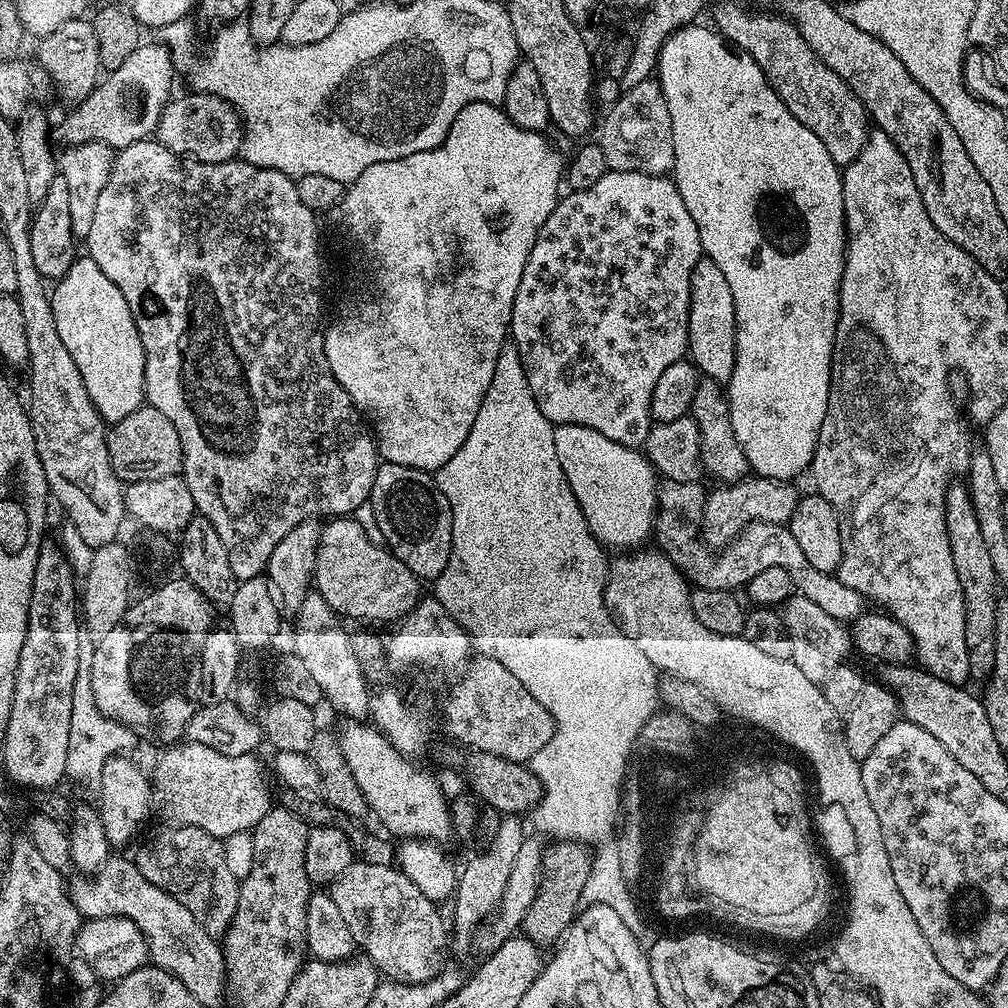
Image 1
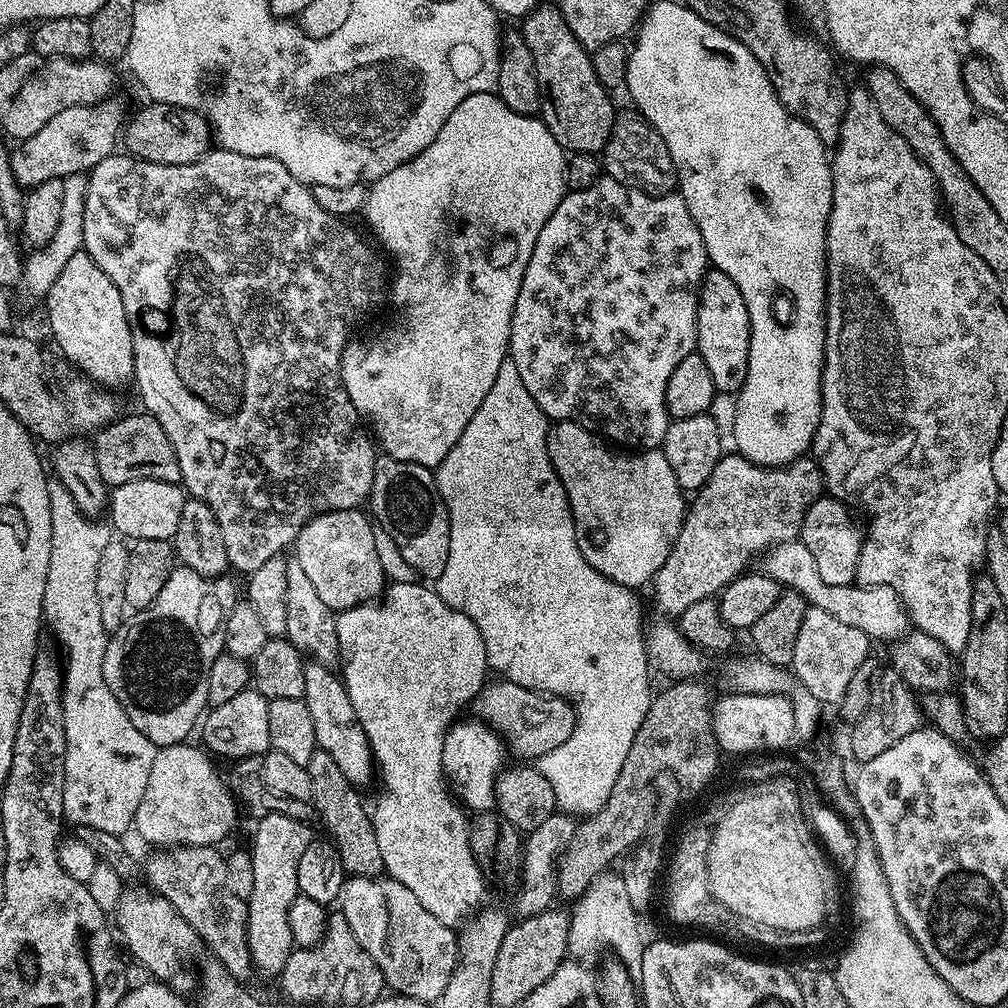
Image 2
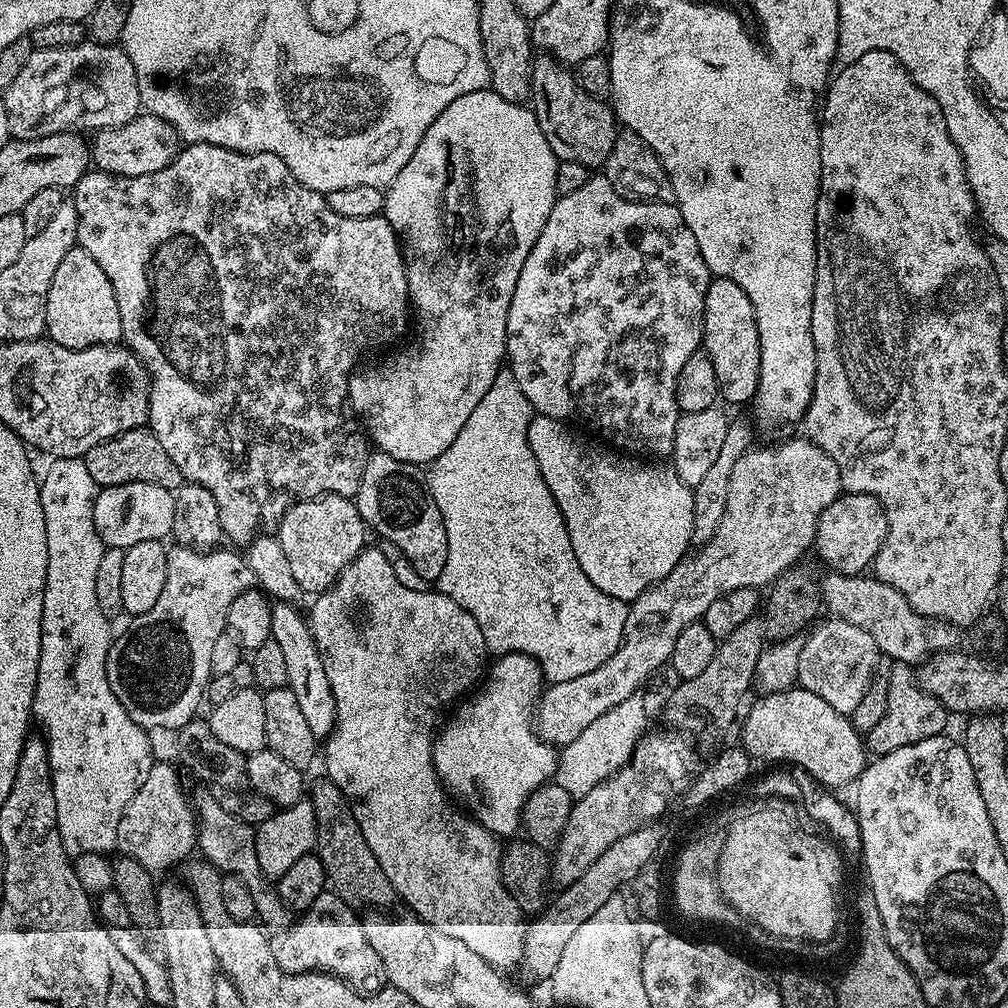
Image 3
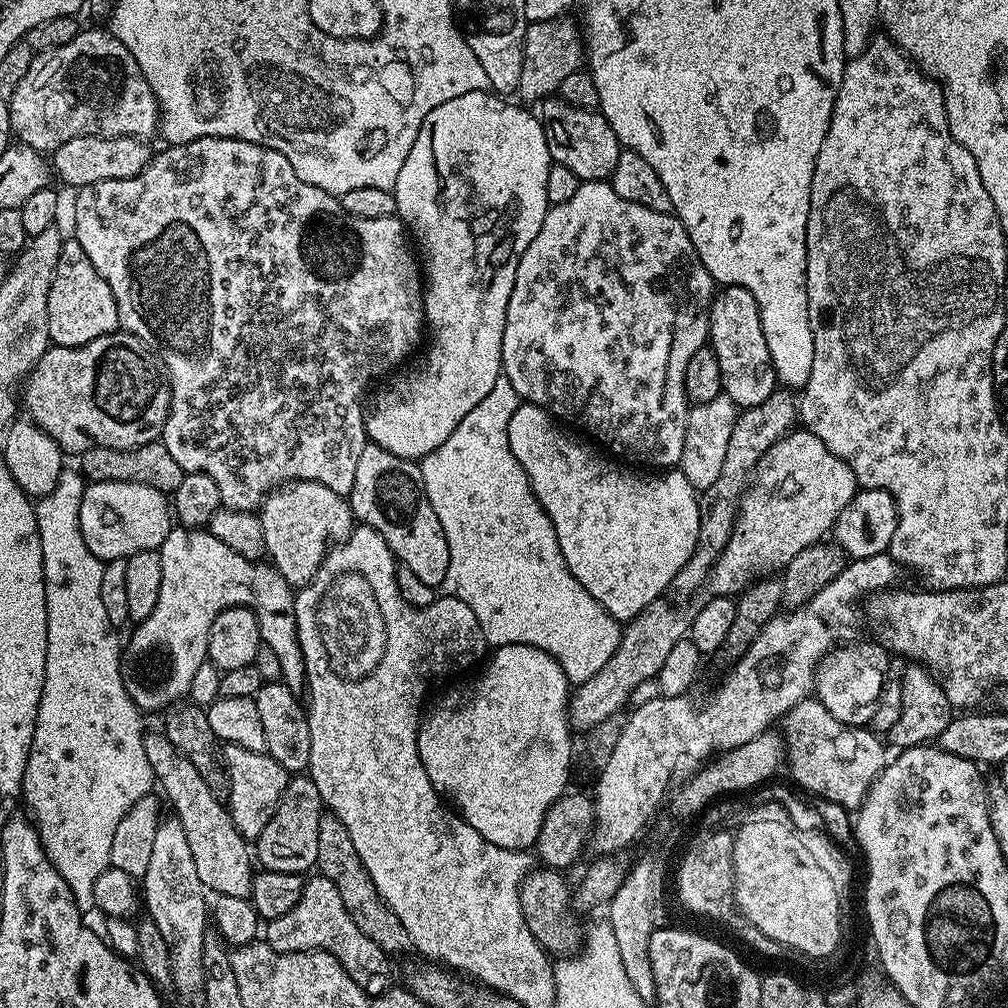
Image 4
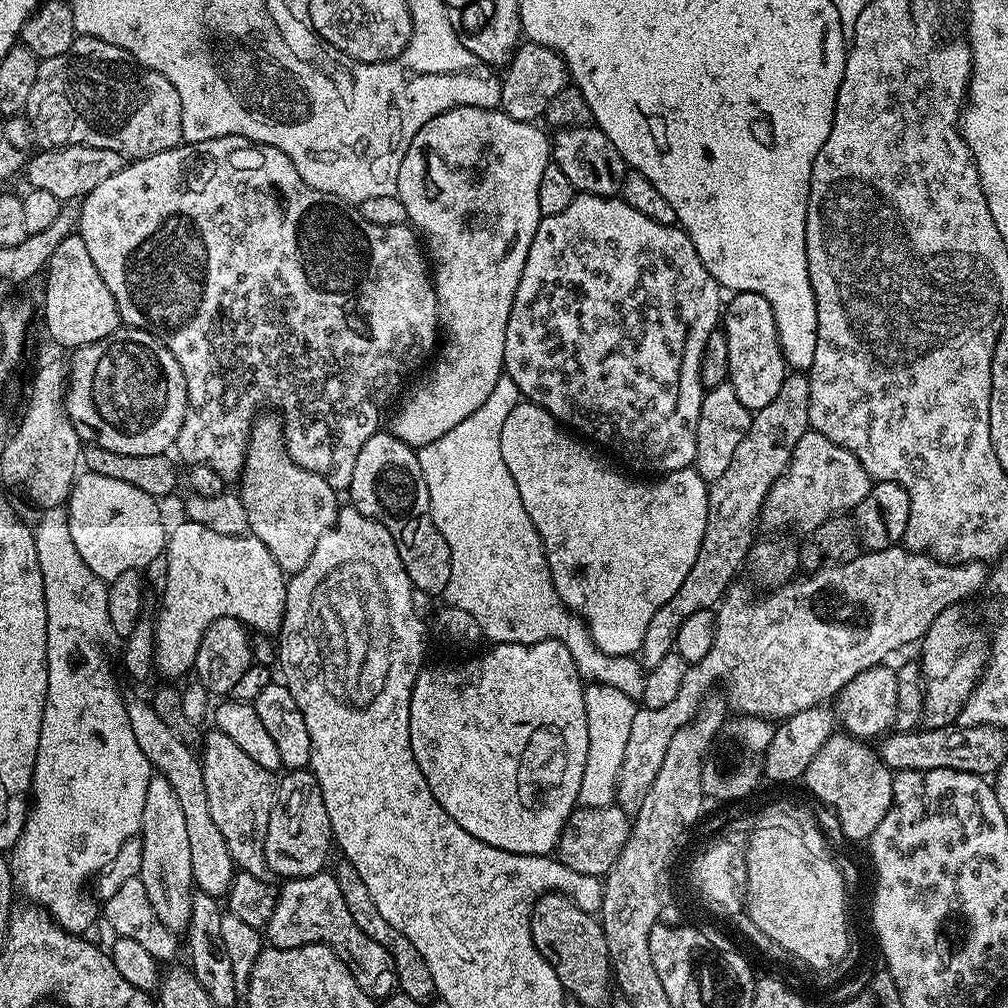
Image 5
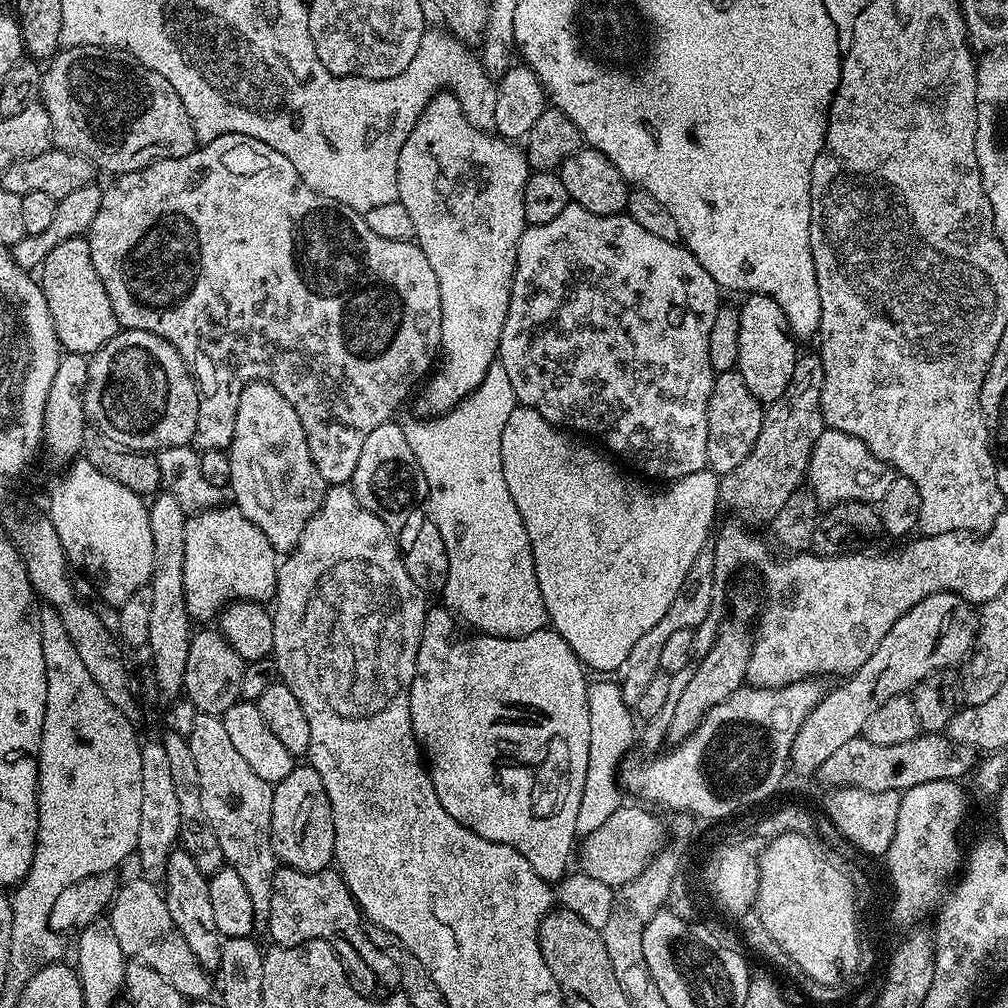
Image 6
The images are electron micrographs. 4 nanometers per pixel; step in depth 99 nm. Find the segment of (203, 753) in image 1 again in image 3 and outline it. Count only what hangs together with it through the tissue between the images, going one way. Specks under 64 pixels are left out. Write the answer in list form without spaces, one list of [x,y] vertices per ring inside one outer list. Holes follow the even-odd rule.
[[[156,762],[153,763],[150,774],[146,774],[146,782],[138,786],[138,794],[130,798],[130,806],[122,810],[116,848],[121,857],[132,857],[148,872],[159,874],[174,867],[176,863],[179,865],[187,861],[193,855],[197,847],[197,827],[193,805],[180,789],[179,774],[170,765]]]

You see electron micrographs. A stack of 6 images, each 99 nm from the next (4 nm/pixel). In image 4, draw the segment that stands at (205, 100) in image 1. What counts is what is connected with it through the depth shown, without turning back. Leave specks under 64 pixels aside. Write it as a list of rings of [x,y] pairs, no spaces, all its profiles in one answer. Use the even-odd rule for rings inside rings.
[[[79,136],[70,138],[70,142],[62,142],[50,156],[50,168],[64,184],[69,184],[72,190],[79,190],[90,186],[94,182],[106,182],[107,180],[121,180],[122,178],[134,178],[138,175],[148,161],[153,159],[154,152],[147,148],[143,139],[134,136]]]

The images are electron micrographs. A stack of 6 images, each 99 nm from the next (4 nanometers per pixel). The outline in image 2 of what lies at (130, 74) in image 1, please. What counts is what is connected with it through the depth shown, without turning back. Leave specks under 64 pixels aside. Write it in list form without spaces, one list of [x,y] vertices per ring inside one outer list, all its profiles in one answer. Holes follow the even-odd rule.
[[[109,98],[98,104],[79,104],[58,110],[38,134],[29,140],[21,140],[11,149],[14,178],[25,189],[47,180],[58,180],[78,172],[87,173],[102,158],[117,151],[118,141],[126,123],[124,104],[117,98]]]

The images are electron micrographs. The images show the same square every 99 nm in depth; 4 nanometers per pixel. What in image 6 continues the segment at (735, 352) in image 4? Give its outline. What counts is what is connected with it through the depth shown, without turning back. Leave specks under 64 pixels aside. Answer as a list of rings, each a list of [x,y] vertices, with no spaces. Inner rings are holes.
[[[748,294],[743,300],[744,304],[739,305],[736,368],[746,381],[750,394],[754,394],[754,398],[758,398],[761,404],[767,406],[782,398],[782,390],[786,390],[790,374],[794,374],[798,344],[790,330],[790,322],[786,322],[786,314],[782,314],[782,306],[778,306],[774,298]]]

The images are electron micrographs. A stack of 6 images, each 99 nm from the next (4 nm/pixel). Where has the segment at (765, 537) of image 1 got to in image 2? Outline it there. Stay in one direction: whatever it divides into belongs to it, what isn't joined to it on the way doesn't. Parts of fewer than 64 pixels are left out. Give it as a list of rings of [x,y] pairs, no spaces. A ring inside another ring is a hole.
[[[799,538],[769,547],[763,560],[762,571],[770,578],[774,578],[784,588],[792,588],[802,594],[802,598],[806,598],[811,607],[826,610],[826,614],[838,618],[838,622],[843,622],[845,626],[862,630],[869,641],[895,642],[909,631],[908,612],[904,609],[899,594],[890,590],[890,586],[870,586],[859,582],[846,586],[830,586],[830,582],[825,582],[822,574],[818,574],[818,565]]]

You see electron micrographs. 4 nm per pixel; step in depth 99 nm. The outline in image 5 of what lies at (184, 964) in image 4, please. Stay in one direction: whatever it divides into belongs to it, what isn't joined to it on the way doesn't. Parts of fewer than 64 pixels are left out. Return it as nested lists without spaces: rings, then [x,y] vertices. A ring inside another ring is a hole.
[[[154,774],[146,786],[146,806],[142,806],[142,822],[138,833],[142,846],[142,870],[139,878],[146,886],[146,898],[154,906],[154,914],[170,931],[180,934],[190,922],[194,885],[190,870],[190,841],[186,835],[186,814],[178,803],[178,794],[166,778]]]

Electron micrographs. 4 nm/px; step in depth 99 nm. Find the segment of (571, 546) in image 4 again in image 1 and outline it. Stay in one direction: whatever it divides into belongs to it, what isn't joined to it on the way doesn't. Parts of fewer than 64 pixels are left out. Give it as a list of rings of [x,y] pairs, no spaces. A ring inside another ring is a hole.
[[[557,424],[554,427],[554,454],[558,454],[558,466],[562,466],[562,474],[566,474],[570,490],[574,490],[574,498],[586,518],[586,526],[590,526],[590,534],[594,534],[601,546],[608,550],[636,550],[647,536],[653,535],[658,515],[658,473],[643,451],[622,446],[606,438],[606,434],[590,430],[590,426]]]

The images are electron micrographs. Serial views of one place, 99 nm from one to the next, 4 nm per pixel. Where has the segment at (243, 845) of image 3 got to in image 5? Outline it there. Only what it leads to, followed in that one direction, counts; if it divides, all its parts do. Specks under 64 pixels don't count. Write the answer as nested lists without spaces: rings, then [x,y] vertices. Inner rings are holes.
[[[129,695],[125,699],[124,705],[126,706],[126,718],[130,718],[130,730],[134,730],[134,739],[138,741],[142,754],[146,754],[153,769],[159,775],[164,776],[166,782],[170,782],[170,786],[174,786],[174,794],[178,794],[178,803],[182,805],[182,814],[186,814],[186,835],[190,841],[190,870],[192,871],[193,885],[199,891],[211,896],[227,897],[228,887],[232,885],[234,865],[230,850],[226,846],[226,838],[222,838],[222,830],[218,830],[218,826],[214,824],[214,818],[210,818],[210,806],[206,806],[206,786],[202,782],[202,766],[199,755],[181,736],[174,734],[174,730],[170,730],[170,726],[166,726],[166,722],[162,718],[158,718],[158,714],[152,709],[151,703],[147,699],[139,700],[138,697]]]

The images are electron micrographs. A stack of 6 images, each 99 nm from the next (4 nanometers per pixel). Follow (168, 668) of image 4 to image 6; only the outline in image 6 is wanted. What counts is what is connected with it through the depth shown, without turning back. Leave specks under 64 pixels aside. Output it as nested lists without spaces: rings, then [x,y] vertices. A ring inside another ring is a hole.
[[[235,506],[208,508],[188,516],[186,522],[186,552],[182,558],[182,586],[186,594],[186,610],[193,621],[208,622],[234,600],[268,602],[276,594],[276,570],[278,553],[270,546],[270,538],[240,513]]]

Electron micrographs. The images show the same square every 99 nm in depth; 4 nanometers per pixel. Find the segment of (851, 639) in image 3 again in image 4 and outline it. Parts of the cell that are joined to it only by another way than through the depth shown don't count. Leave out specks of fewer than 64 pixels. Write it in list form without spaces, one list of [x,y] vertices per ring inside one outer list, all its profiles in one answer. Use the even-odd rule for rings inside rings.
[[[848,642],[837,646],[820,661],[816,667],[814,696],[822,706],[826,706],[826,710],[830,710],[830,714],[834,714],[834,718],[838,718],[838,722],[868,726],[874,718],[874,706],[882,694],[890,653],[883,643],[860,643]]]

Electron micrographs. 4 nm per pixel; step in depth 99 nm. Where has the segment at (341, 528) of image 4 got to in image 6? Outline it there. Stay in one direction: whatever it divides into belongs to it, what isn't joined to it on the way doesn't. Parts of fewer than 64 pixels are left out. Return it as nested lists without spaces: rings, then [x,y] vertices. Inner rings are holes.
[[[264,380],[246,385],[238,398],[234,438],[226,451],[232,479],[230,496],[236,499],[235,507],[270,538],[270,546],[278,554],[293,552],[302,538],[302,530],[306,530],[306,522],[322,506],[326,491],[326,481],[310,458],[298,410]]]

